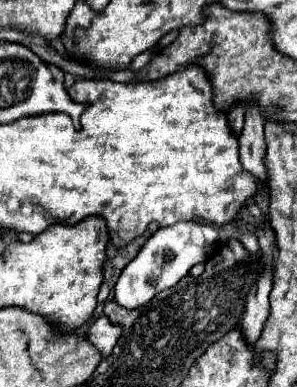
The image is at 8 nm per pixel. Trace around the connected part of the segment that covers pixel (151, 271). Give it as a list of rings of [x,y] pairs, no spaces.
[[[178,222],[174,226],[158,228],[142,246],[138,256],[122,270],[114,286],[114,300],[128,310],[144,306],[162,290],[178,284],[178,280],[182,280],[192,266],[210,260],[218,244],[220,244],[220,234],[214,226],[208,226],[208,224]]]

